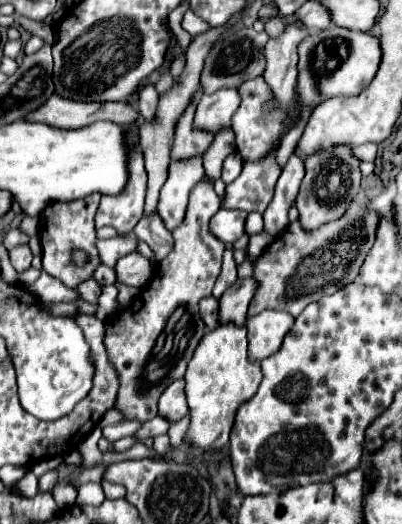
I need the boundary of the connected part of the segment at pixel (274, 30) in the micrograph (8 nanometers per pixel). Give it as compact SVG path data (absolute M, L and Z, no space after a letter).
M274 17L270 21L266 21L266 33L274 39L278 39L282 35L282 31L286 29L286 23L280 19L280 17Z

